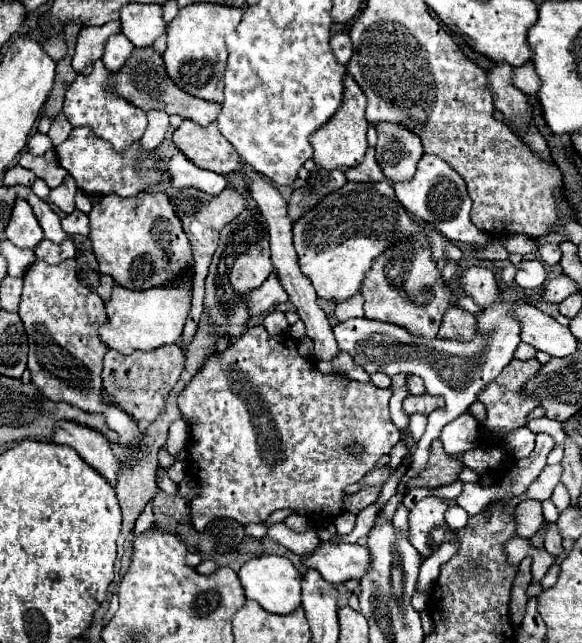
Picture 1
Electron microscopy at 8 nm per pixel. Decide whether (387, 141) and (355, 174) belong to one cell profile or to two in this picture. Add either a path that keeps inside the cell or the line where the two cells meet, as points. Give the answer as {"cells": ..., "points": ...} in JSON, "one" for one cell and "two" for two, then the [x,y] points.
{"cells":"two","points":[[375,148],[375,156],[377,162],[380,164],[382,171],[385,173],[387,180]]}

